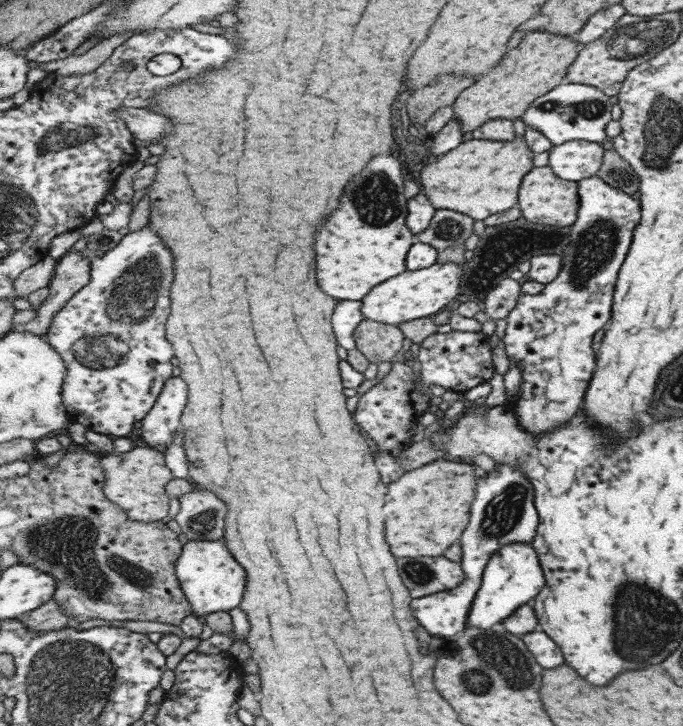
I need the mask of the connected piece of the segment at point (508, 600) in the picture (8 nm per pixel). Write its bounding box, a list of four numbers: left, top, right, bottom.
[468,544,546,630]

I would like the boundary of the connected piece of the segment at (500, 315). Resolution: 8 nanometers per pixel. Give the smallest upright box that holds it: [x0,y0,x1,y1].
[482,278,523,321]

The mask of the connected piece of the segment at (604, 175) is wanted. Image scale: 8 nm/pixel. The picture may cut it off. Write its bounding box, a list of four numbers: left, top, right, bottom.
[598,149,641,196]

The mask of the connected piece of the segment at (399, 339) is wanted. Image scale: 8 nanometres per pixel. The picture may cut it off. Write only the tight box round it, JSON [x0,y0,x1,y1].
[355,318,405,364]

